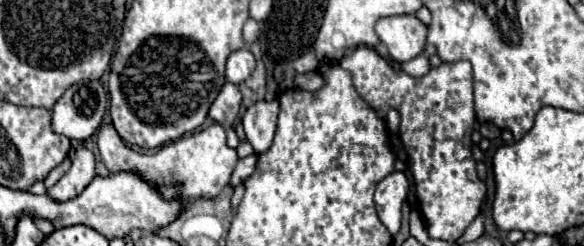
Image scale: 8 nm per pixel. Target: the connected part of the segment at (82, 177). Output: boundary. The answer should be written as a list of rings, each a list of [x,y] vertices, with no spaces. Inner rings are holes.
[[[78,145],[76,155],[72,159],[72,167],[52,189],[48,189],[48,195],[54,201],[74,199],[76,195],[80,195],[90,185],[90,181],[94,177],[96,177],[96,173],[94,173],[94,153],[90,149],[86,149],[84,145]]]

